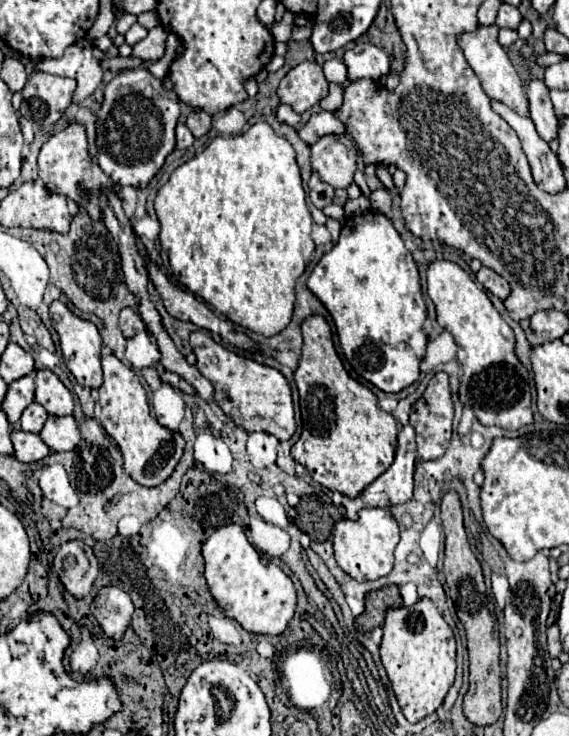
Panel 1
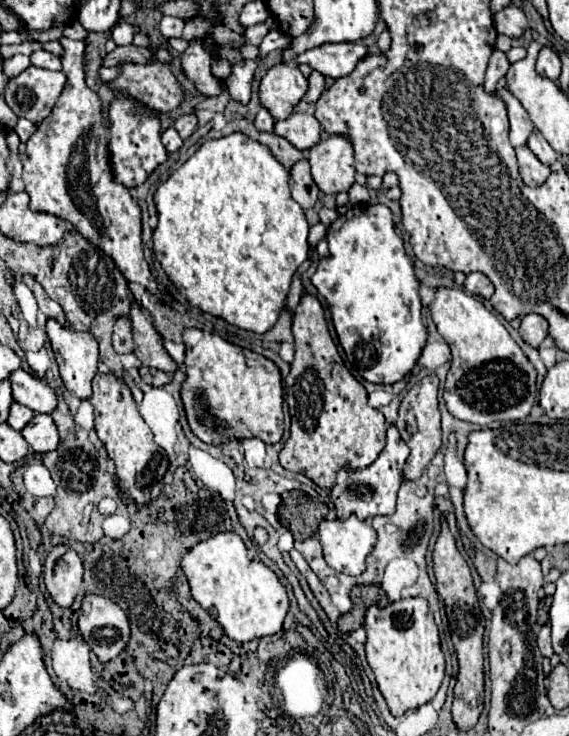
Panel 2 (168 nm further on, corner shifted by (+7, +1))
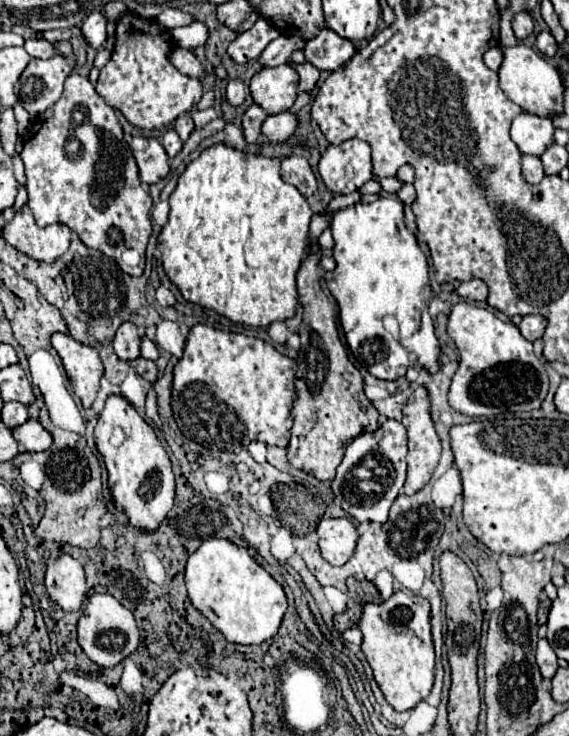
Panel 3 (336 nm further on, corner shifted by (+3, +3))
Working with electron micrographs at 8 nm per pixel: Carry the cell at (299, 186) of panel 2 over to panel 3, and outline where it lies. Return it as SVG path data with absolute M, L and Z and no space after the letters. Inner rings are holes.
M287 156L281 160L281 178L287 184L293 184L303 196L311 196L317 190L315 174L309 162L303 156Z

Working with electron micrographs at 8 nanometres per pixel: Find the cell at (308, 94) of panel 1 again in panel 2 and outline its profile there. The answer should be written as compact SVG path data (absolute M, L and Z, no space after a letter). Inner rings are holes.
M277 64L273 66L259 86L261 104L277 118L285 120L291 116L293 108L307 94L309 82L301 74L297 64Z

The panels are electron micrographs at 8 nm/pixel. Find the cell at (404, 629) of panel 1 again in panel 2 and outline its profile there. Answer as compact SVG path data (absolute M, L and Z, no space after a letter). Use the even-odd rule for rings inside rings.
M401 598L385 608L371 606L365 616L367 662L377 686L393 716L427 704L439 690L445 676L445 656L441 652L439 630L425 598Z

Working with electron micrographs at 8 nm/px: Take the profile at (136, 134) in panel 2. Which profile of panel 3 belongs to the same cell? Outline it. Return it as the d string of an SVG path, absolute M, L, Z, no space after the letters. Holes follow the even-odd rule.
M137 136L131 142L131 150L139 166L141 182L155 184L169 174L169 156L157 142L157 138Z

